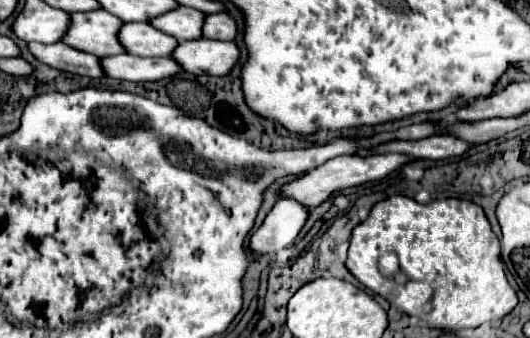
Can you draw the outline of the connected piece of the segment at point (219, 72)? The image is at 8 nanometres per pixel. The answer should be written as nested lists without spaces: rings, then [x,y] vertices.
[[[197,38],[179,42],[171,58],[175,58],[175,62],[179,62],[179,66],[189,74],[225,76],[239,60],[239,48],[235,42]]]

